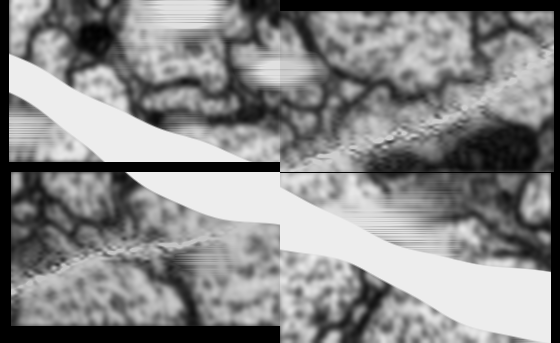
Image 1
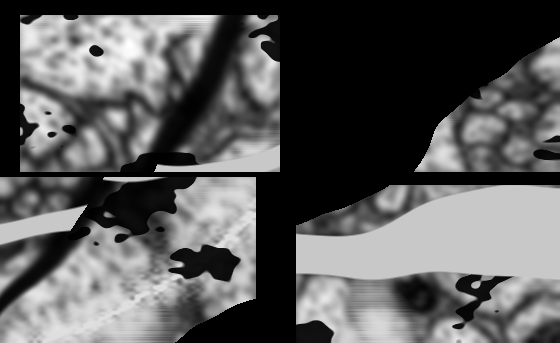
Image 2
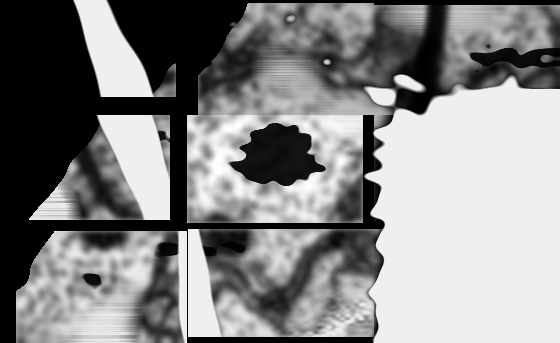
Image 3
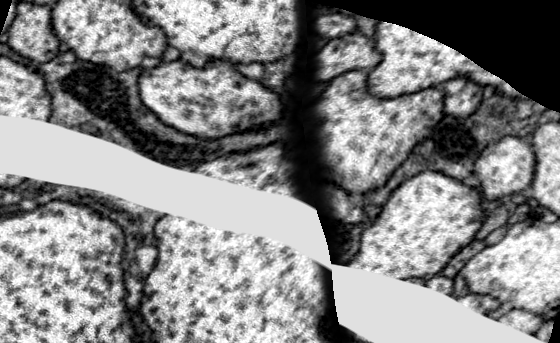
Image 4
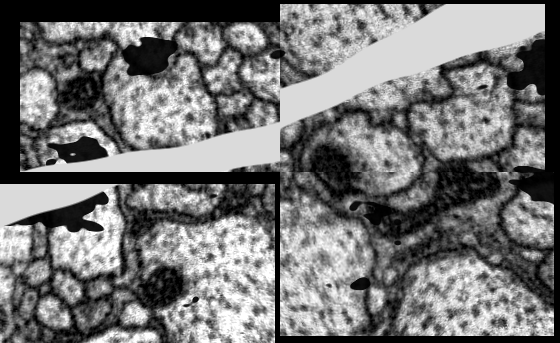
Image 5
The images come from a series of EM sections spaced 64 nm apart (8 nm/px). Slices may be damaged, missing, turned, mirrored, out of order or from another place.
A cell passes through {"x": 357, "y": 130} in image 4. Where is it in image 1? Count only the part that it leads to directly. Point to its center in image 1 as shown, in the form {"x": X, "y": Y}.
{"x": 162, "y": 50}

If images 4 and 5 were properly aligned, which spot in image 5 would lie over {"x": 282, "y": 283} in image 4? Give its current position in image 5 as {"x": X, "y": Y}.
{"x": 235, "y": 272}

